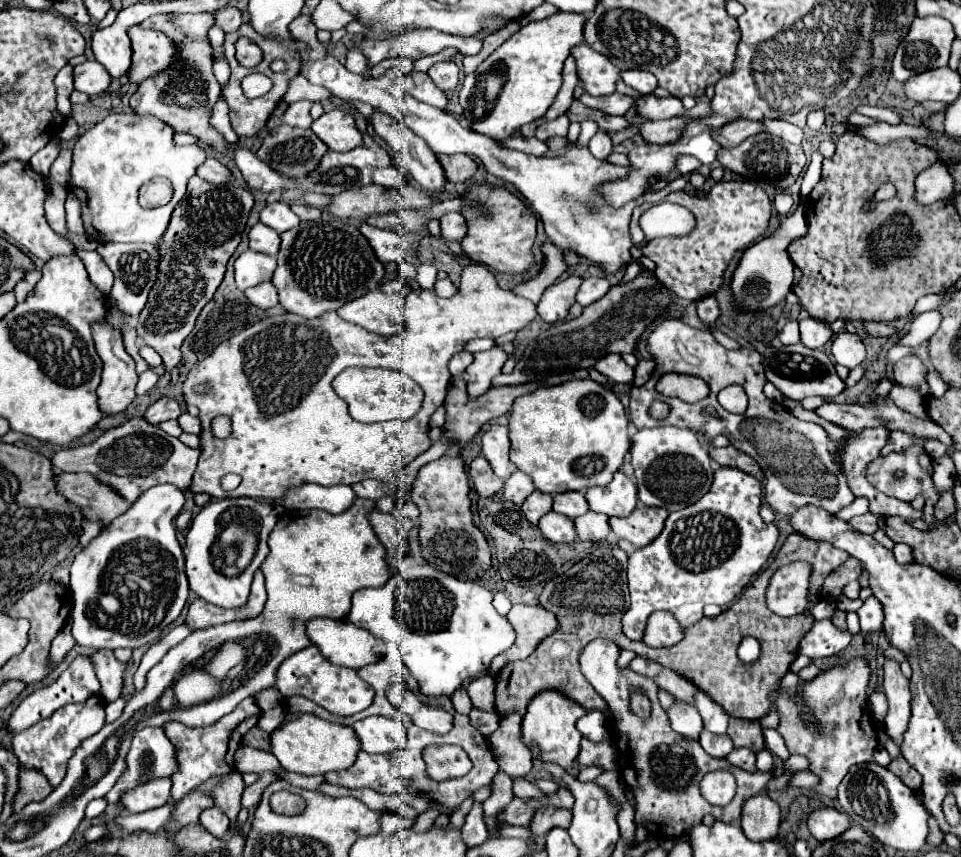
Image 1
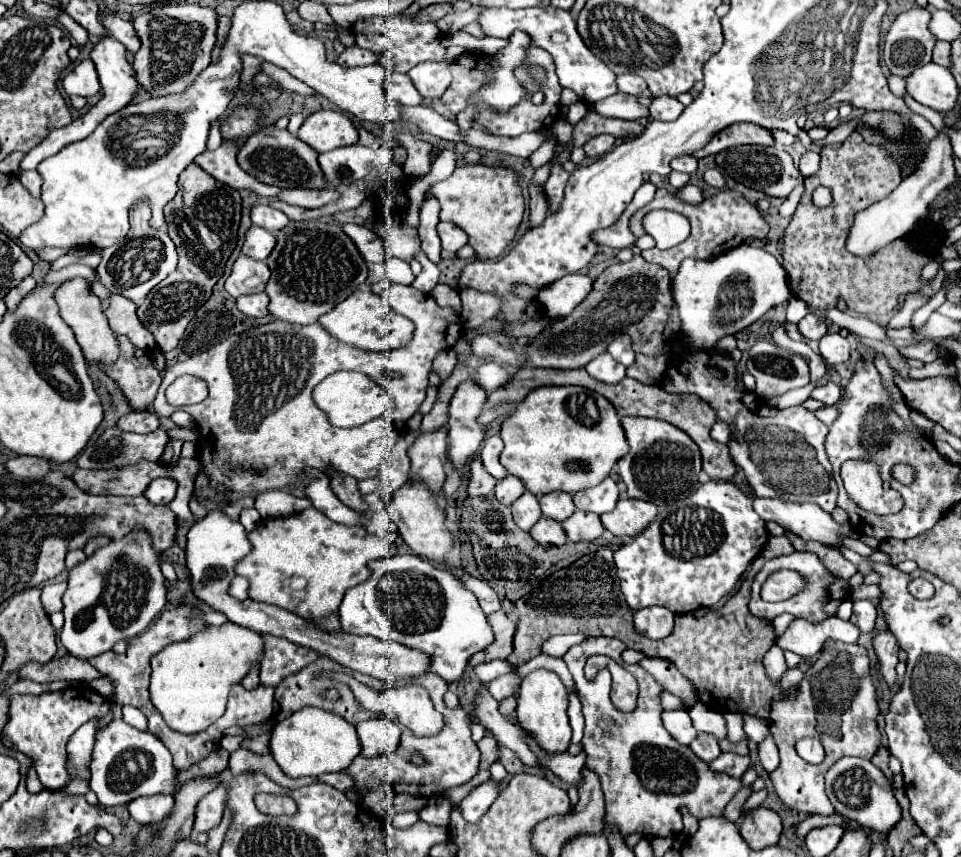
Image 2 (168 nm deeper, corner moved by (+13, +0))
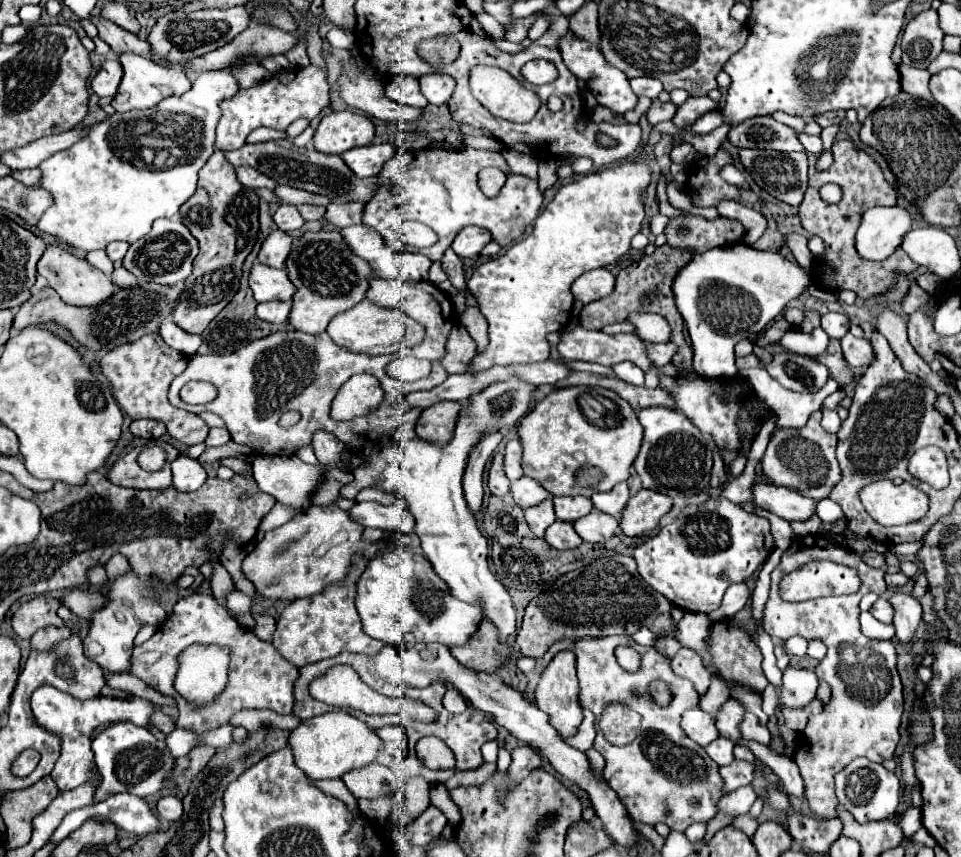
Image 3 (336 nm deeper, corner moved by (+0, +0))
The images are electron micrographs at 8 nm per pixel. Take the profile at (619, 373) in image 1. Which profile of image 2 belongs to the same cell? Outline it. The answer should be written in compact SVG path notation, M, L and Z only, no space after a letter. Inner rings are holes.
M601 353L599 357L595 357L591 363L585 365L585 369L591 377L603 383L619 383L621 379L627 377L625 373L627 369L621 363L617 363L609 353Z

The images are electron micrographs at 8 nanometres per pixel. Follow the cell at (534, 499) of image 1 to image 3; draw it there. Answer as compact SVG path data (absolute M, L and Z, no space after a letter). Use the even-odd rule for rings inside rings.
M552 497L544 499L544 503L538 503L534 507L524 509L524 513L526 513L526 523L530 525L532 533L538 537L544 537L546 527L550 527L556 521L556 515L552 509Z

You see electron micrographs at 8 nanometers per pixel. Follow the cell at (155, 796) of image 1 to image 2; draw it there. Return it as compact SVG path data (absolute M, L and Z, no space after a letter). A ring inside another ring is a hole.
M153 795L135 799L129 803L131 817L141 825L153 825L163 821L173 807L173 795Z

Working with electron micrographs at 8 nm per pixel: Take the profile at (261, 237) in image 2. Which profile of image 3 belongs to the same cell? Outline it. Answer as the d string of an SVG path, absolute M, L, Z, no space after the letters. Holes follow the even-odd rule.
M276 229L262 243L260 253L258 253L258 261L268 265L268 267L282 269L288 253L290 253L290 247L292 247L292 237L288 233L284 233L284 231Z

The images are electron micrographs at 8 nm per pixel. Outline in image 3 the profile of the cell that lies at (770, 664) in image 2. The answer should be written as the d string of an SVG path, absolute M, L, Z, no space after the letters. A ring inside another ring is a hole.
M786 667L782 689L766 687L766 693L762 695L762 711L772 717L778 703L782 703L784 707L804 707L816 697L816 689L818 679L814 671Z

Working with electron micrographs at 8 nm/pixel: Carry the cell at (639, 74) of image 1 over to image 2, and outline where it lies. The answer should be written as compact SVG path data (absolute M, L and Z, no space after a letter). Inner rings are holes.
M633 73L617 75L617 85L619 85L619 91L627 93L627 95L641 95L647 89L645 79L641 79L639 75L633 75Z

